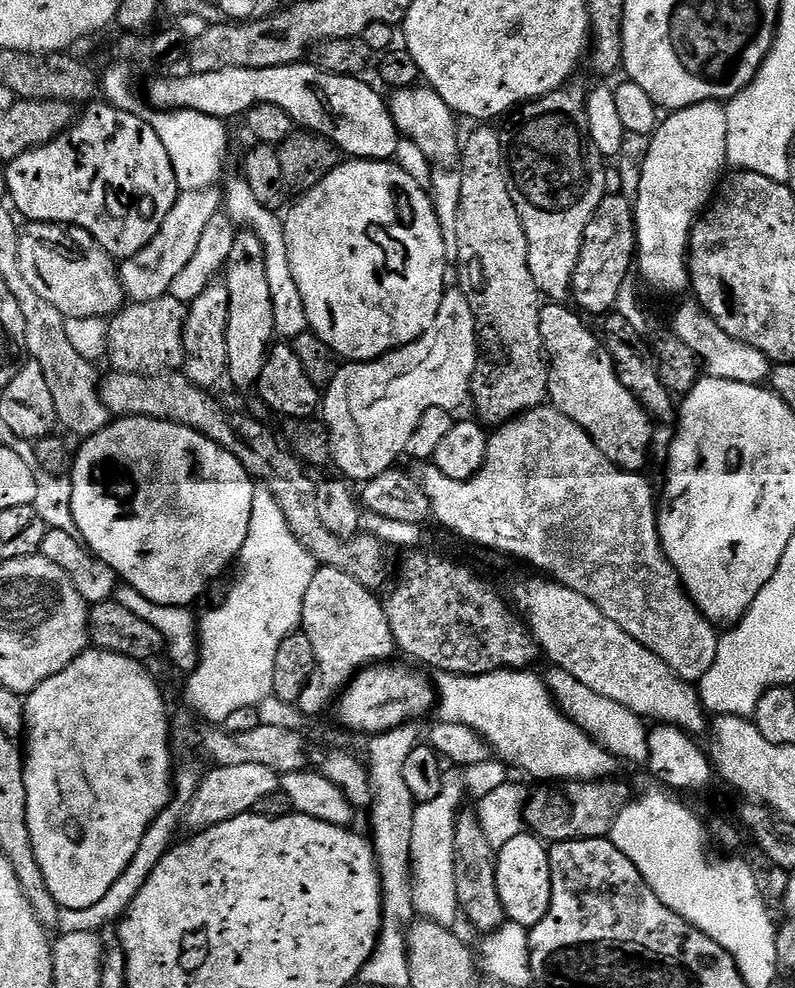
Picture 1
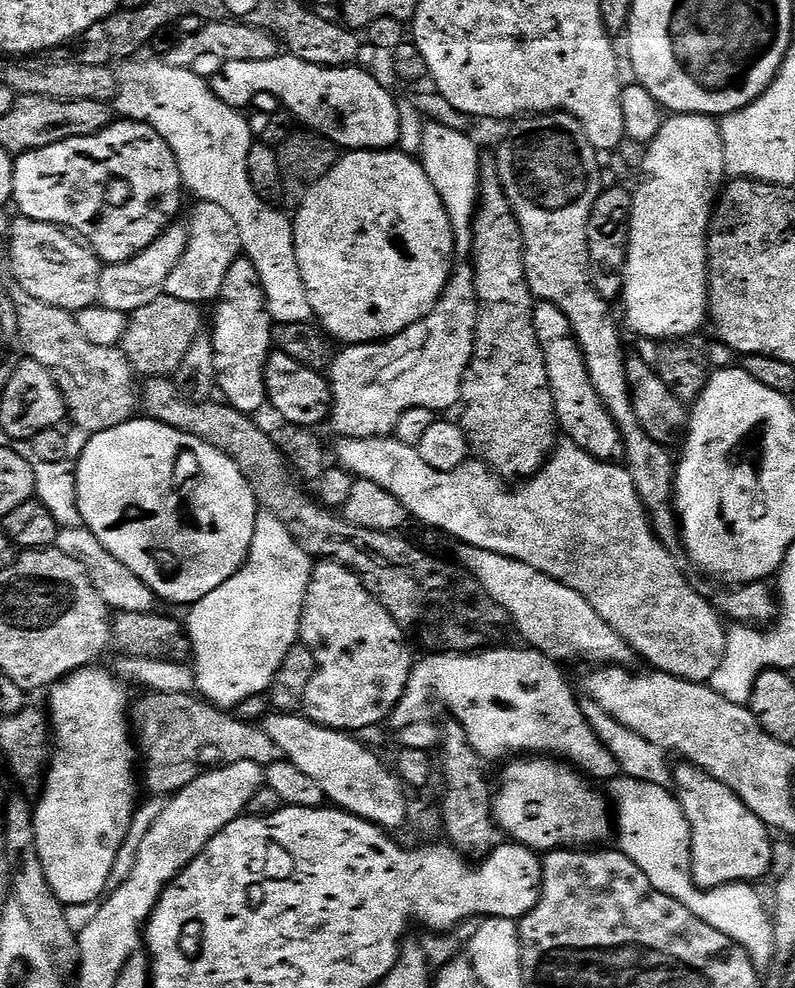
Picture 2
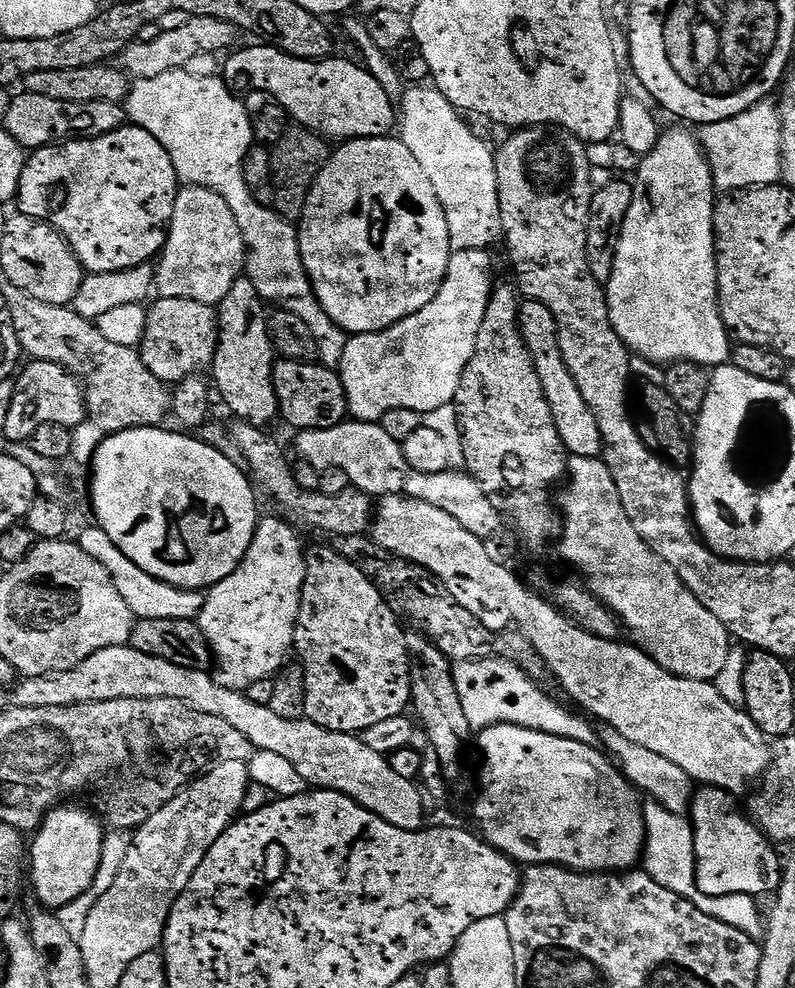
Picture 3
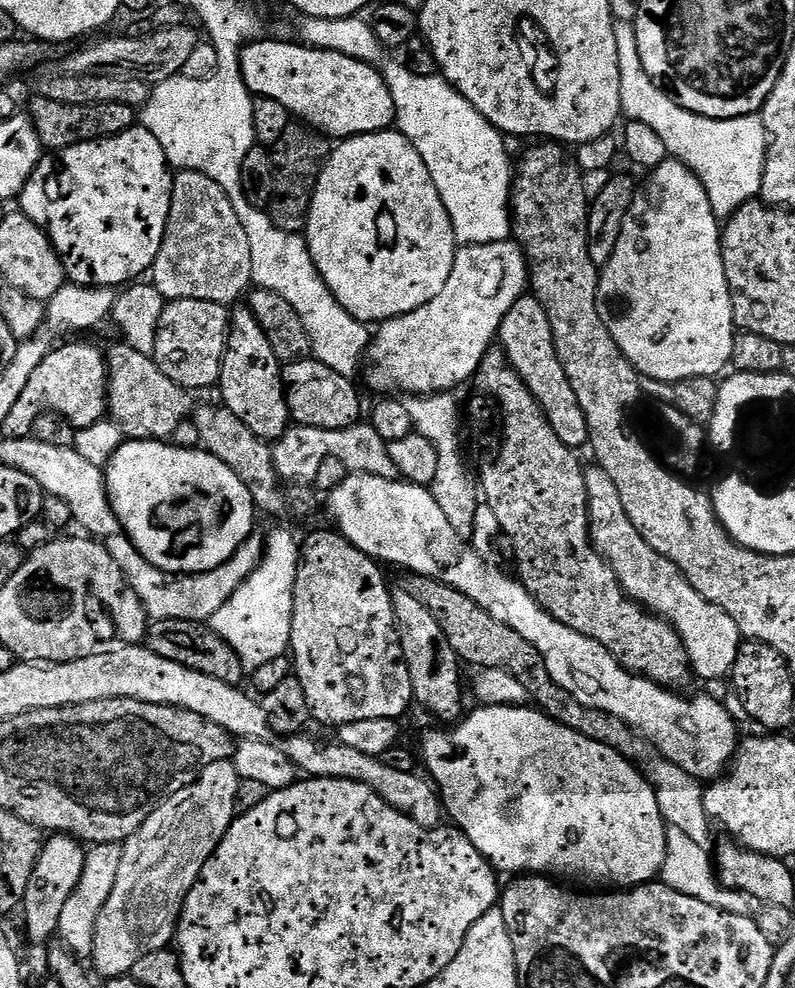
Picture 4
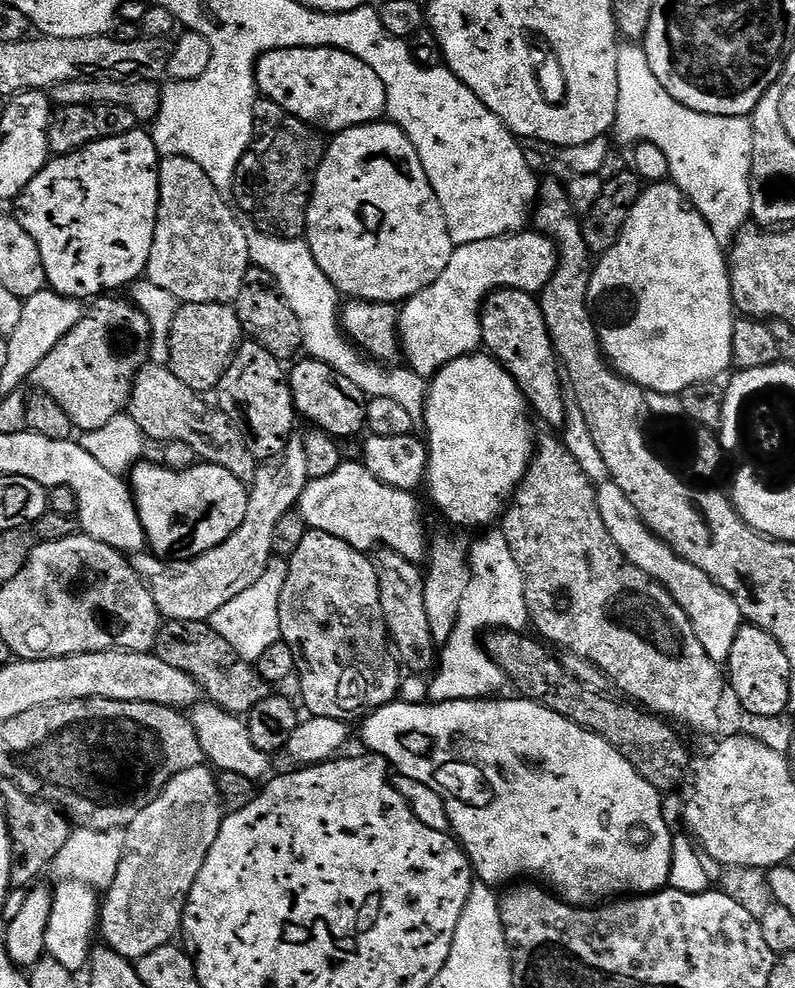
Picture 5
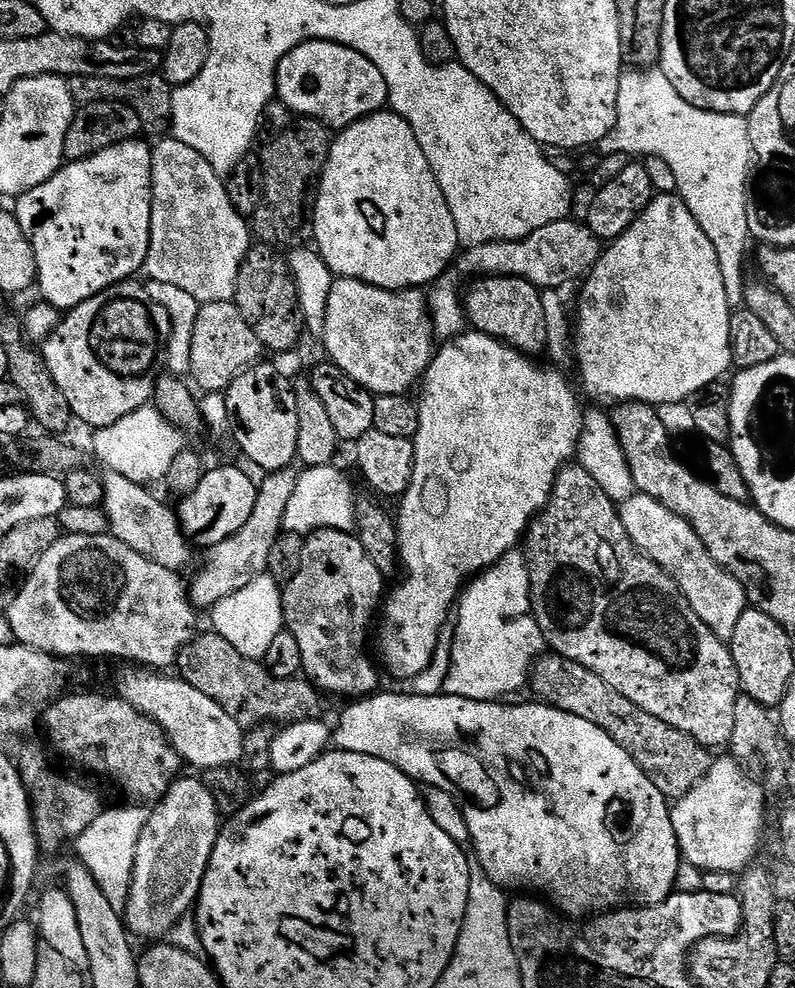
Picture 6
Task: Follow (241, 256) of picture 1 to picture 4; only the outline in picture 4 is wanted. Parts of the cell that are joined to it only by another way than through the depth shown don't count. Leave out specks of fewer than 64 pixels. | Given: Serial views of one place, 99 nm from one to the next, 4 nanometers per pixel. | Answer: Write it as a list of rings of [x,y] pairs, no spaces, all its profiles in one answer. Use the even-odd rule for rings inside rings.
[[[240,306],[230,316],[228,345],[224,347],[224,365],[220,368],[218,389],[223,407],[228,408],[259,440],[275,442],[288,431],[290,417],[288,403],[284,397],[282,362],[270,346],[264,327],[255,312],[247,306]],[[241,307],[241,308],[240,308]],[[240,308],[240,309],[239,309]]]

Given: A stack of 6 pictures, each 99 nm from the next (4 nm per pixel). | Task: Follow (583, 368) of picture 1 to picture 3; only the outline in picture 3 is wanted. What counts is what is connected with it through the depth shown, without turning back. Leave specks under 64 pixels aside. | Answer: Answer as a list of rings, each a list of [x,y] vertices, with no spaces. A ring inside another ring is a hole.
[[[525,299],[521,303],[520,333],[525,346],[528,347],[528,353],[532,356],[538,378],[542,382],[546,402],[550,402],[550,410],[554,414],[554,422],[558,426],[558,434],[562,438],[565,450],[572,456],[599,457],[604,450],[602,430],[598,430],[598,422],[590,406],[586,406],[586,398],[582,398],[582,390],[578,390],[578,382],[574,382],[562,358],[556,319],[550,314],[550,310],[546,310],[546,306],[542,306],[542,302]]]

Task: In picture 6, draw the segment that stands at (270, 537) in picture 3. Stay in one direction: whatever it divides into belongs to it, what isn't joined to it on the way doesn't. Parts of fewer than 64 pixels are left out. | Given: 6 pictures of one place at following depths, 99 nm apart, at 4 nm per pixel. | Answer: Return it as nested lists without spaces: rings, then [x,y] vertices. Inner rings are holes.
[[[265,574],[254,578],[242,590],[230,594],[230,598],[224,598],[210,609],[212,616],[211,627],[238,654],[242,654],[251,660],[263,661],[266,650],[270,650],[270,645],[274,643],[274,638],[278,638],[280,632],[285,631],[284,623],[284,593],[281,585],[276,579]]]

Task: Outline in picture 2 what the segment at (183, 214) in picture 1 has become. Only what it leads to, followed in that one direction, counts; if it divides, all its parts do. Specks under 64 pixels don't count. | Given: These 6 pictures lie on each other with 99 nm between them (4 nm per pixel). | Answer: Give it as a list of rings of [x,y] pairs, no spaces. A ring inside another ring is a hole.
[[[173,222],[146,250],[142,250],[134,258],[121,264],[104,264],[100,269],[99,304],[106,310],[122,310],[126,313],[142,310],[154,298],[162,295],[166,286],[166,278],[170,278],[170,270],[178,266],[182,254],[186,254],[188,230],[183,223]]]

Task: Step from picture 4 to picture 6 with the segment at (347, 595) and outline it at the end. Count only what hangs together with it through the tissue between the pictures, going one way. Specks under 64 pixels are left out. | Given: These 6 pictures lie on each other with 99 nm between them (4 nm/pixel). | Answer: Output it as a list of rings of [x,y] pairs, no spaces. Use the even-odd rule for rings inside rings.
[[[320,528],[316,532],[307,533],[301,568],[287,581],[283,589],[284,623],[287,632],[298,638],[298,650],[302,650],[304,663],[303,675],[321,692],[325,694],[337,692],[340,696],[352,696],[348,698],[367,698],[381,687],[381,669],[375,659],[372,661],[368,657],[368,631],[372,628],[372,619],[375,616],[377,619],[386,596],[384,580],[385,573],[373,562],[370,554],[366,554],[362,542],[352,532]]]

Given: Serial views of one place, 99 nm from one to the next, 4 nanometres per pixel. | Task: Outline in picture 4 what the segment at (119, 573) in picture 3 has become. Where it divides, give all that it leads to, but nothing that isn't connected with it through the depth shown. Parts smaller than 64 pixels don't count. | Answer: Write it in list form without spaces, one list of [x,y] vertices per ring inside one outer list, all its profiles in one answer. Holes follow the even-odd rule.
[[[119,534],[108,538],[106,547],[110,558],[118,562],[118,570],[122,570],[126,582],[136,591],[142,606],[148,611],[152,620],[208,622],[214,614],[218,614],[218,610],[222,610],[222,606],[226,606],[230,594],[234,594],[234,590],[238,590],[238,586],[242,586],[242,582],[246,582],[250,574],[254,574],[254,570],[264,557],[264,541],[263,535],[253,534],[231,558],[222,562],[222,566],[205,572],[191,572],[185,576],[174,572],[163,572],[158,570],[158,566],[146,562],[144,555],[126,535]]]

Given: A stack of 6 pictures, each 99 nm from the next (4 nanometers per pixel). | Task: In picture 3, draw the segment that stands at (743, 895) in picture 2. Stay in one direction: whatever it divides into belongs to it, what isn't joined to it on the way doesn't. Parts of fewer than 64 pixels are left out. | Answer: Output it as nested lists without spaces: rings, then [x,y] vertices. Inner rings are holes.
[[[648,802],[644,810],[644,854],[642,857],[643,871],[658,882],[658,886],[666,886],[666,890],[674,890],[682,898],[694,902],[702,914],[710,914],[710,918],[718,918],[726,922],[726,926],[734,926],[734,930],[742,930],[742,934],[750,934],[750,938],[763,941],[766,931],[766,920],[760,917],[760,908],[751,896],[734,894],[733,896],[711,896],[698,890],[696,881],[696,855],[694,854],[694,834],[691,823],[678,814],[670,814],[660,804]]]

